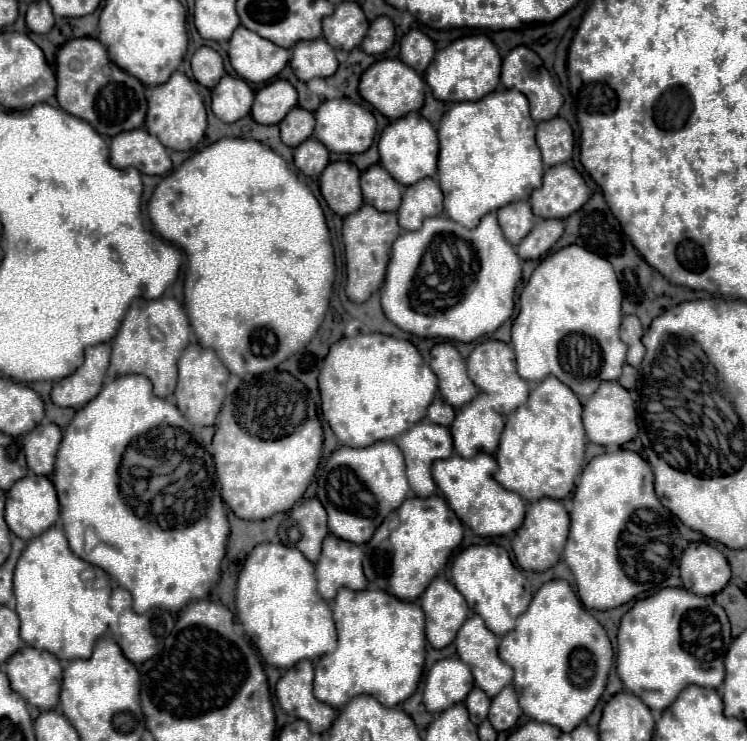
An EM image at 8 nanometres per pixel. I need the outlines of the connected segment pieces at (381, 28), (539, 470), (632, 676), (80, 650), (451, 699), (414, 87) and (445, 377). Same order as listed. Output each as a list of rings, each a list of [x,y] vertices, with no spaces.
[[[377,17],[367,31],[367,37],[363,39],[361,49],[369,55],[377,55],[387,51],[395,41],[395,29],[389,17]]]
[[[547,377],[536,384],[527,381],[527,384],[528,398],[505,419],[497,449],[499,471],[495,473],[495,479],[527,501],[537,501],[545,495],[551,499],[563,499],[573,491],[585,457],[581,403],[557,377]]]
[[[683,587],[661,589],[651,597],[637,599],[623,615],[617,633],[617,673],[625,689],[635,693],[651,711],[663,711],[687,685],[717,689],[723,683],[723,657],[729,643],[729,619],[721,605],[713,603],[709,597],[695,597],[695,593],[687,593]]]
[[[51,527],[39,537],[31,539],[21,553],[13,574],[13,592],[17,599],[17,615],[21,621],[21,639],[35,647],[53,653],[59,659],[87,659],[93,651],[95,639],[99,639],[109,625],[111,607],[109,607],[109,595],[111,589],[93,589],[91,583],[81,579],[81,571],[89,567],[87,561],[79,559],[67,545],[65,533],[59,527]]]
[[[457,657],[441,659],[427,673],[423,703],[427,711],[437,713],[465,701],[471,689],[473,677],[469,667],[463,665],[463,661],[459,661]]]
[[[381,59],[373,63],[359,81],[359,95],[371,103],[379,113],[383,113],[387,119],[399,119],[411,111],[419,111],[423,105],[423,79],[411,69],[409,65],[403,65],[399,59]]]
[[[437,343],[431,349],[429,365],[439,379],[439,391],[443,399],[451,407],[463,407],[477,395],[477,387],[467,377],[465,359],[451,343]]]

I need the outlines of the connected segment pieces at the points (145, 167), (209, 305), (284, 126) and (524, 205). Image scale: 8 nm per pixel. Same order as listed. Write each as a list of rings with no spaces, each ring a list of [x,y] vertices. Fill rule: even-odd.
[[[143,127],[119,133],[119,137],[113,137],[109,149],[111,165],[117,169],[135,167],[145,175],[163,175],[171,169],[167,149]]]
[[[225,137],[203,151],[195,153],[187,161],[183,161],[181,167],[171,171],[155,189],[151,201],[149,201],[149,217],[155,225],[155,229],[161,233],[161,237],[171,242],[174,247],[187,253],[187,275],[185,275],[185,311],[189,315],[191,327],[203,347],[215,349],[219,353],[219,359],[225,363],[225,367],[243,377],[247,373],[259,375],[263,371],[269,371],[277,367],[281,361],[285,361],[289,355],[297,353],[301,347],[309,343],[313,333],[321,327],[325,319],[325,311],[329,307],[331,287],[335,281],[335,261],[333,261],[333,247],[329,239],[329,229],[325,223],[325,215],[321,211],[319,201],[311,193],[311,189],[299,179],[299,175],[285,163],[283,157],[279,157],[271,147],[265,147],[265,143],[255,139],[237,139],[237,137]]]
[[[303,107],[291,109],[291,113],[287,113],[287,117],[279,123],[281,139],[289,147],[297,147],[301,141],[309,139],[313,133],[313,127],[315,127],[315,117],[311,111]]]
[[[527,201],[505,205],[497,211],[497,219],[511,245],[517,245],[535,225],[535,215],[531,213],[531,205]]]

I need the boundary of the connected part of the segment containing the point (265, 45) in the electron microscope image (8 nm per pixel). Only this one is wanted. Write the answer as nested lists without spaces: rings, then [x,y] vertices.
[[[239,25],[229,41],[229,61],[235,73],[249,83],[263,83],[275,77],[289,61],[289,49],[251,33]]]

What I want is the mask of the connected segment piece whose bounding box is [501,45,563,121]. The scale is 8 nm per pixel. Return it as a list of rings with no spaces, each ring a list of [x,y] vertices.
[[[519,45],[515,47],[505,59],[503,59],[503,65],[501,65],[501,83],[507,87],[507,89],[519,89],[527,99],[529,99],[529,107],[531,107],[531,117],[535,121],[547,121],[551,117],[557,115],[559,107],[563,105],[563,97],[561,93],[557,91],[557,87],[553,85],[553,79],[549,75],[549,71],[543,67],[543,61],[541,57],[531,51],[529,47],[525,45]]]

